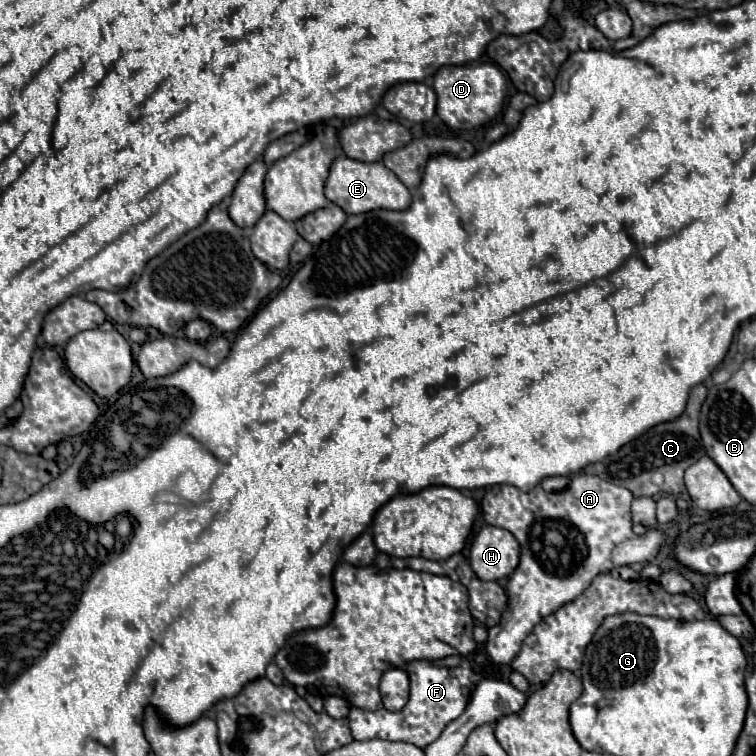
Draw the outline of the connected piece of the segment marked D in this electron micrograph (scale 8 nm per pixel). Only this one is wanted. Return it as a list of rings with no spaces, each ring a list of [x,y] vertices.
[[[471,63],[443,66],[435,74],[433,88],[437,92],[437,114],[449,128],[479,128],[499,114],[507,97],[507,78],[493,63]]]

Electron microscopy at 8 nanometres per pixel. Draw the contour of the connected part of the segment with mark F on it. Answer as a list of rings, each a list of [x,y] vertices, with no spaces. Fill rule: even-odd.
[[[415,660],[407,666],[409,678],[411,678],[411,698],[407,706],[399,712],[389,710],[363,710],[363,708],[351,708],[349,712],[349,728],[351,736],[355,740],[391,740],[391,742],[411,742],[417,748],[427,748],[431,742],[435,742],[445,726],[459,718],[471,698],[471,692],[483,678],[483,672],[471,668],[469,664],[455,666],[455,668],[441,668],[427,660]]]

